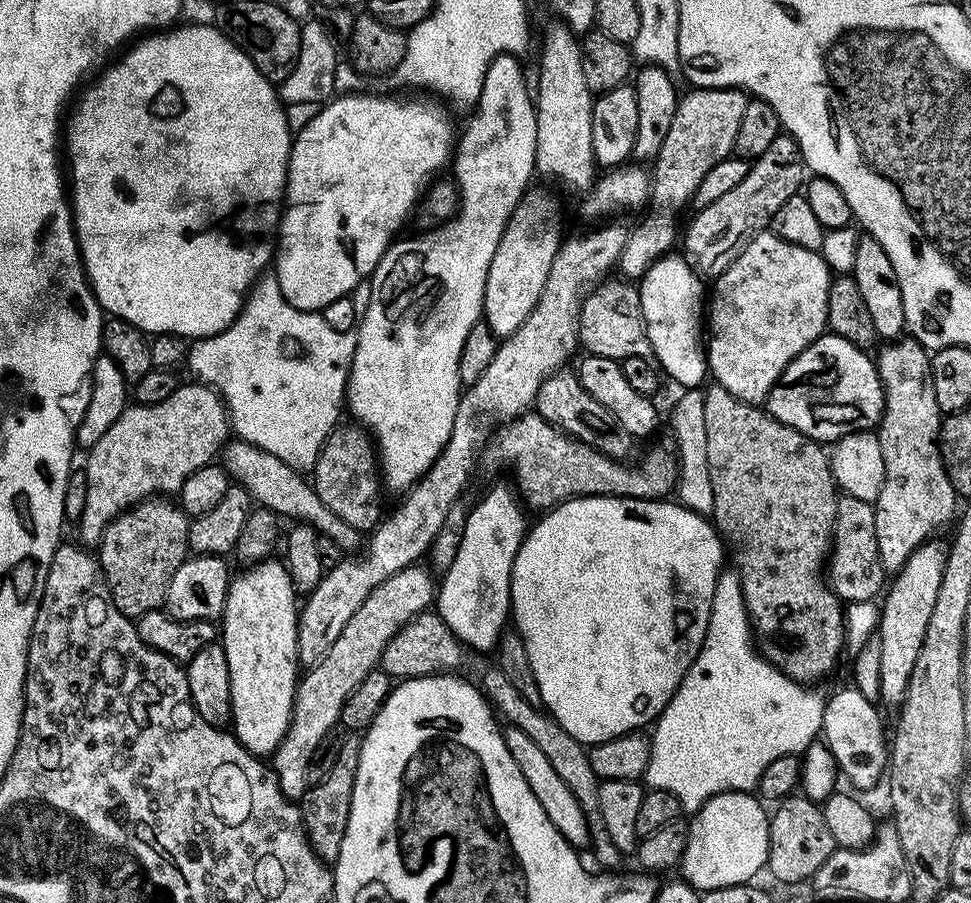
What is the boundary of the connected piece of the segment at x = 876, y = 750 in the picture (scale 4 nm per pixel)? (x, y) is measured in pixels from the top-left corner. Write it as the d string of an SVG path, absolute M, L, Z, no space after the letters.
M848 686L848 688L840 688L836 693L831 697L830 695L827 697L825 706L824 706L824 727L822 729L822 740L823 743L827 745L827 748L830 754L833 755L833 758L836 760L837 769L842 773L843 779L844 776L849 780L850 783L853 784L856 788L872 788L876 783L883 781L886 776L886 769L888 766L888 762L890 759L890 744L886 739L886 732L884 736L884 720L880 717L880 712L876 709L877 705L870 698L866 698L866 695L859 692L859 690L855 686Z

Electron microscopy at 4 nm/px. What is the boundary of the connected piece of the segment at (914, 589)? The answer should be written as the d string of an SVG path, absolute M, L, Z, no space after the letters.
M925 542L912 552L912 556L907 560L895 575L896 580L887 589L886 595L883 597L884 604L880 608L880 618L878 621L878 639L881 648L881 672L880 672L880 697L881 701L885 701L893 706L899 706L904 702L904 695L908 689L910 682L910 674L914 670L914 662L918 662L918 650L922 650L922 642L926 634L926 626L930 622L930 614L934 614L934 602L938 598L938 586L942 582L942 570L946 566L946 558L948 557L945 545L937 542Z

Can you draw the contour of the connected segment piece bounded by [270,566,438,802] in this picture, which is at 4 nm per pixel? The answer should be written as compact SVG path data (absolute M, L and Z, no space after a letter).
M411 566L386 578L371 590L369 597L355 611L330 650L312 667L299 677L296 685L296 699L292 702L292 719L280 744L274 751L276 760L270 764L275 772L282 794L288 800L300 802L309 787L308 771L320 743L328 731L341 723L344 707L353 698L353 692L379 665L384 647L392 643L404 624L408 624L421 612L433 607L438 591L437 581L422 566Z

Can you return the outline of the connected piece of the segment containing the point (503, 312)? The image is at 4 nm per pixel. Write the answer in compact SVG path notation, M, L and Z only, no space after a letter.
M525 192L520 205L508 219L508 225L498 242L498 250L494 250L494 258L486 274L482 320L490 326L496 337L514 334L514 330L518 330L518 326L526 322L530 310L534 310L546 286L546 278L550 274L550 266L560 248L561 239L560 208L556 205L555 198L548 192Z

